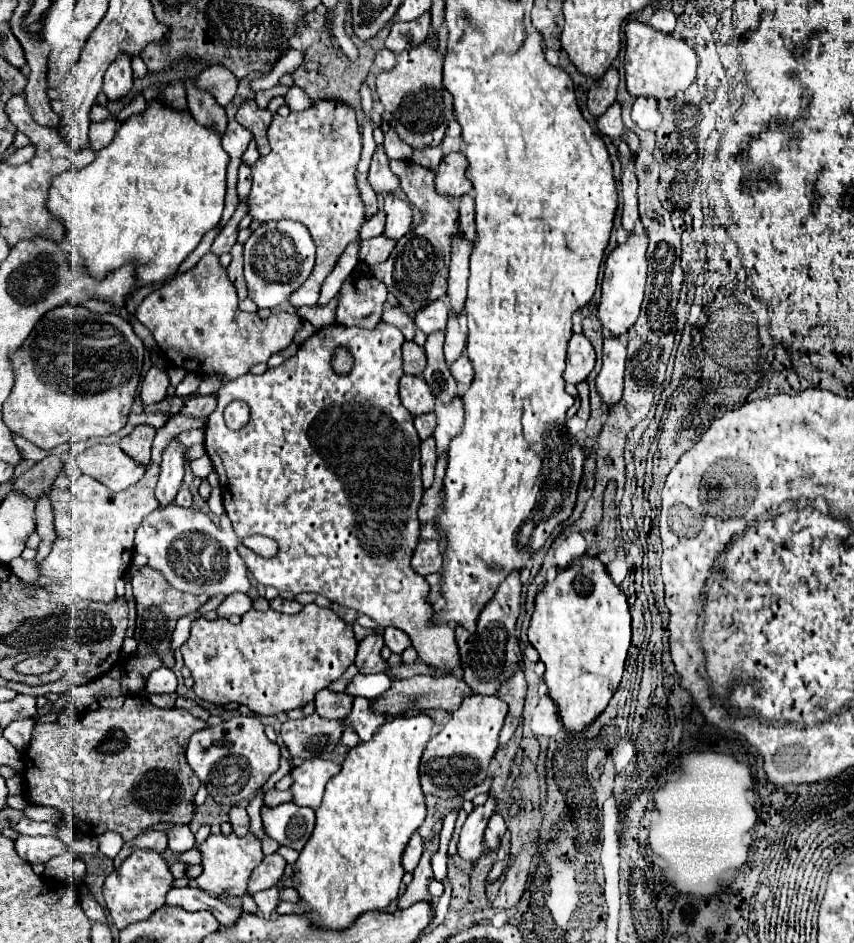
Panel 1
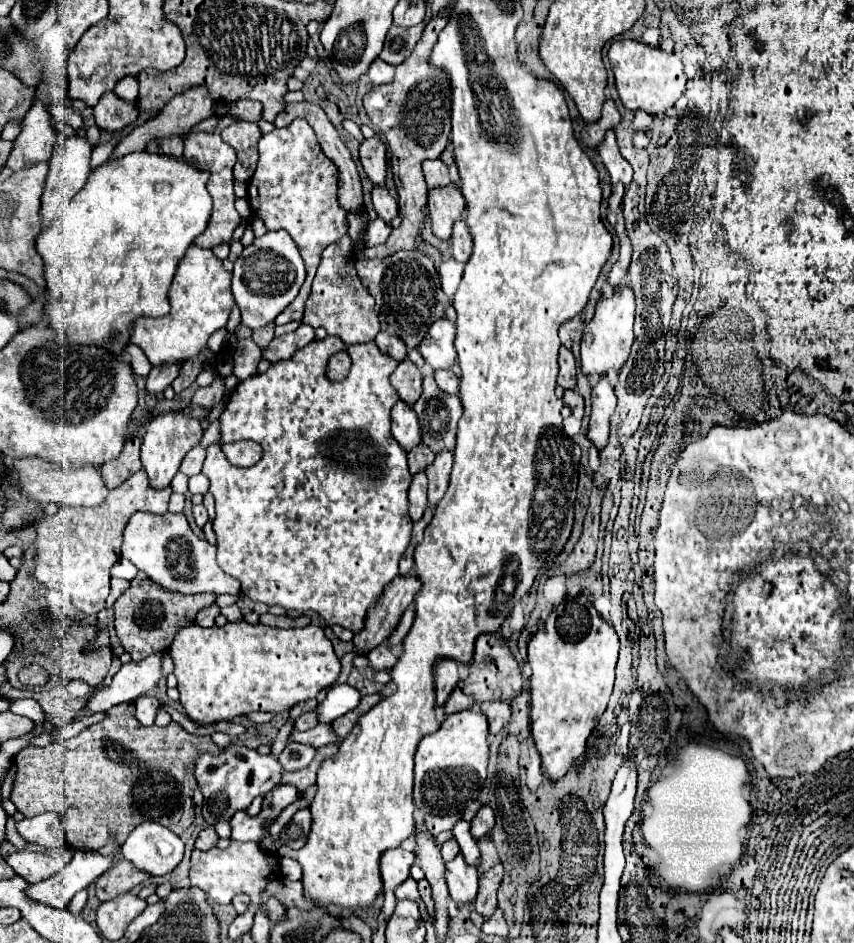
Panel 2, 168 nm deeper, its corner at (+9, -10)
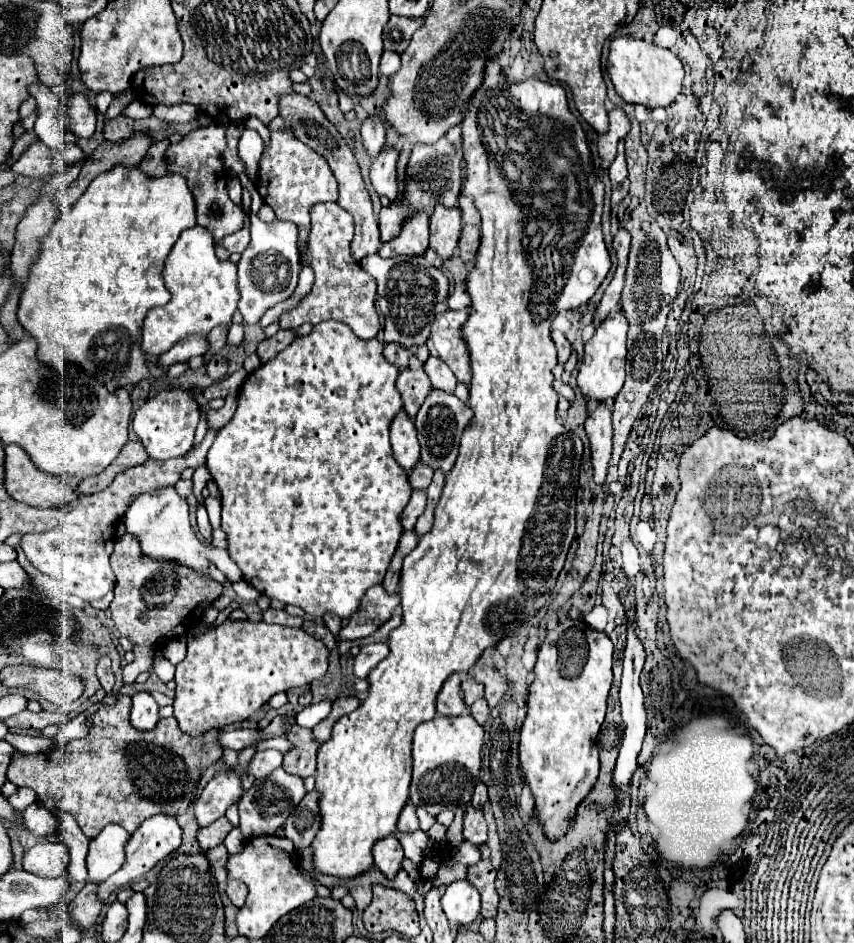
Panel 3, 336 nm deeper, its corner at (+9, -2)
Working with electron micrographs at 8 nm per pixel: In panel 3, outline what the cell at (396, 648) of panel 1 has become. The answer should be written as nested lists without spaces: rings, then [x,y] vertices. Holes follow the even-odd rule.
[[[368,644],[360,648],[360,654],[354,658],[354,676],[366,678],[372,668],[378,666],[380,660],[384,660],[390,654],[388,644]]]

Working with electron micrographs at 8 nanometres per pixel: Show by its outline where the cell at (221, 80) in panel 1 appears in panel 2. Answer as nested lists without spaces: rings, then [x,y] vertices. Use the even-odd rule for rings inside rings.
[[[194,86],[192,90],[186,90],[184,94],[176,94],[172,100],[168,100],[168,104],[164,106],[164,110],[160,110],[156,116],[152,116],[150,120],[146,120],[142,126],[134,128],[116,148],[114,148],[114,154],[112,158],[120,158],[124,154],[130,154],[130,152],[136,152],[136,150],[144,150],[146,144],[152,140],[152,138],[164,138],[164,136],[170,136],[170,134],[188,134],[192,126],[200,124],[202,120],[210,118],[216,110],[216,102],[212,102],[212,94],[208,94],[208,90],[204,90],[204,86]]]

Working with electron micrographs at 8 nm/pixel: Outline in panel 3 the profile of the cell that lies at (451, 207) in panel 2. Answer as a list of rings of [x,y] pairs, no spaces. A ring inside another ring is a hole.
[[[436,206],[430,218],[430,248],[440,260],[450,260],[456,254],[460,228],[462,218],[458,208],[446,210],[444,206]]]

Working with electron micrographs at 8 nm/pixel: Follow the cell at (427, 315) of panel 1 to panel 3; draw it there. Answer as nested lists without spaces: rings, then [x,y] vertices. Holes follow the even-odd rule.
[[[446,310],[438,314],[432,322],[428,350],[430,356],[436,356],[450,366],[458,382],[468,386],[472,380],[472,372],[468,370],[468,346],[464,346],[464,338],[460,338],[460,326],[464,326],[466,320],[466,312]]]

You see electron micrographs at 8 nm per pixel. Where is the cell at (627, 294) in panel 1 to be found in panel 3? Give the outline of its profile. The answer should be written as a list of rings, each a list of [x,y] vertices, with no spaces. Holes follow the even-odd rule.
[[[616,312],[616,316],[606,318],[594,332],[592,340],[584,348],[582,366],[578,372],[578,388],[588,404],[612,404],[610,400],[616,398],[616,394],[624,386],[624,362],[626,362],[626,332],[628,322],[622,312]]]

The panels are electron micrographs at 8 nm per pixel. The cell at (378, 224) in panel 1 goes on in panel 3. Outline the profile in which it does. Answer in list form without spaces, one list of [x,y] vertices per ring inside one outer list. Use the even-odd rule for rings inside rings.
[[[440,138],[432,146],[424,146],[424,144],[414,146],[410,160],[408,160],[404,194],[400,194],[396,200],[392,200],[390,206],[382,208],[378,214],[382,242],[390,242],[392,238],[396,238],[400,234],[404,222],[416,212],[424,212],[424,214],[432,216],[432,210],[436,204],[454,208],[458,204],[458,196],[462,192],[462,172],[464,172],[464,160],[456,154],[454,146],[446,138]]]

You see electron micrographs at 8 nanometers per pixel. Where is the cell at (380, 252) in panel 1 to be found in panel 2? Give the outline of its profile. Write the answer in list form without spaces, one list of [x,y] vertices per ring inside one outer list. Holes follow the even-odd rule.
[[[442,10],[436,20],[428,22],[420,42],[416,44],[414,52],[396,66],[396,76],[388,84],[374,86],[372,92],[364,96],[364,108],[372,124],[380,130],[382,138],[388,142],[390,150],[390,164],[392,176],[398,190],[398,206],[402,214],[402,226],[394,228],[388,240],[376,248],[364,248],[364,258],[386,258],[398,250],[414,250],[416,238],[420,236],[422,226],[422,206],[426,204],[428,186],[422,174],[422,160],[426,158],[440,158],[448,144],[450,136],[450,84],[448,76],[440,70],[428,66],[428,56],[438,40],[440,30],[448,22],[450,10]]]

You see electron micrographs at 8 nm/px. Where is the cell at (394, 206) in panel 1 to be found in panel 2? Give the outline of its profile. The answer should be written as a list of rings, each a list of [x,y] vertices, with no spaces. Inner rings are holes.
[[[382,186],[382,188],[374,188],[372,190],[372,204],[376,214],[390,226],[390,222],[398,216],[398,198],[392,196],[392,192]]]

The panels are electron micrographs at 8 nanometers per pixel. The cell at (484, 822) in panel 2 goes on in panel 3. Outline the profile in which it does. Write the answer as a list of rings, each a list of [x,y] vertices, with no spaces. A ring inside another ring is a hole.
[[[478,782],[478,784],[476,784],[476,790],[474,790],[474,794],[472,794],[472,806],[474,806],[474,808],[482,808],[486,800],[488,800],[486,784],[484,784],[484,782]]]

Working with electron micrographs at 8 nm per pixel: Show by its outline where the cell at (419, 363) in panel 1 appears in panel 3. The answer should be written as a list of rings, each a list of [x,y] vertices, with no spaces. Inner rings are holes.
[[[410,366],[410,368],[406,368],[406,370],[402,370],[398,374],[396,386],[398,386],[398,392],[402,396],[404,410],[414,420],[418,410],[420,410],[420,406],[424,404],[424,398],[432,390],[428,376],[424,374],[424,370],[420,366]]]

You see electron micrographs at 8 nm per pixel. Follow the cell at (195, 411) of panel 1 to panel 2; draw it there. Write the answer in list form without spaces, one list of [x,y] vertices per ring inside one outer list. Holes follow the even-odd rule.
[[[216,380],[212,386],[208,388],[198,388],[194,398],[192,398],[192,404],[198,404],[198,406],[204,406],[204,408],[212,408],[220,402],[224,394],[224,384],[220,380]]]

